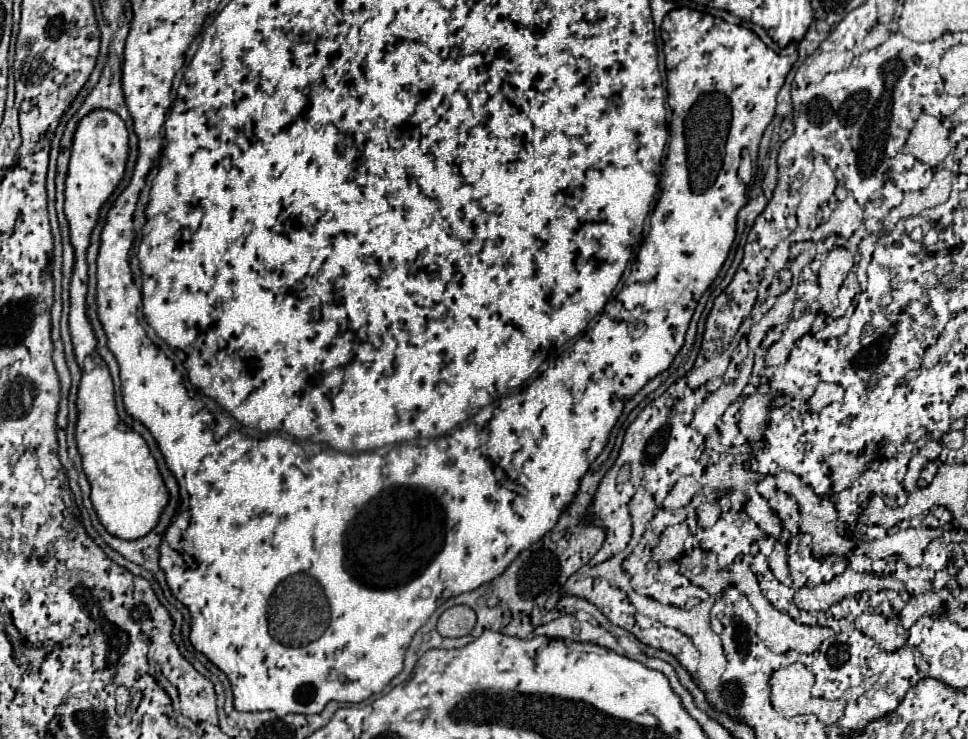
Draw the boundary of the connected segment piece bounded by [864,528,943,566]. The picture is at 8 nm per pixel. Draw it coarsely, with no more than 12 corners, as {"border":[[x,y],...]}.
{"border":[[906,528],[864,544],[872,560],[898,554],[920,566],[928,542],[926,528]]}

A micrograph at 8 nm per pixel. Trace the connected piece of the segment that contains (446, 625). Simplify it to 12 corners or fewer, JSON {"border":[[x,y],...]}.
{"border":[[452,606],[438,618],[438,632],[448,638],[470,634],[476,614]]}

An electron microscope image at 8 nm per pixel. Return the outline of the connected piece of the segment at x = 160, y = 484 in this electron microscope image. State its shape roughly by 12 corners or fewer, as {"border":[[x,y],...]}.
{"border":[[106,362],[82,372],[74,436],[112,536],[156,526],[168,490],[116,414]]}

